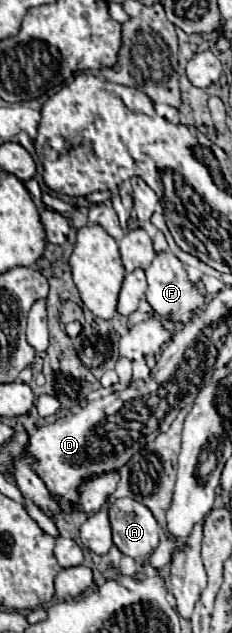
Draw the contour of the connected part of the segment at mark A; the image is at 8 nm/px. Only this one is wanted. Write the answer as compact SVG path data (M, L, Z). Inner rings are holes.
M119 498L109 506L113 544L121 554L137 558L155 552L161 526L147 506L133 498Z

